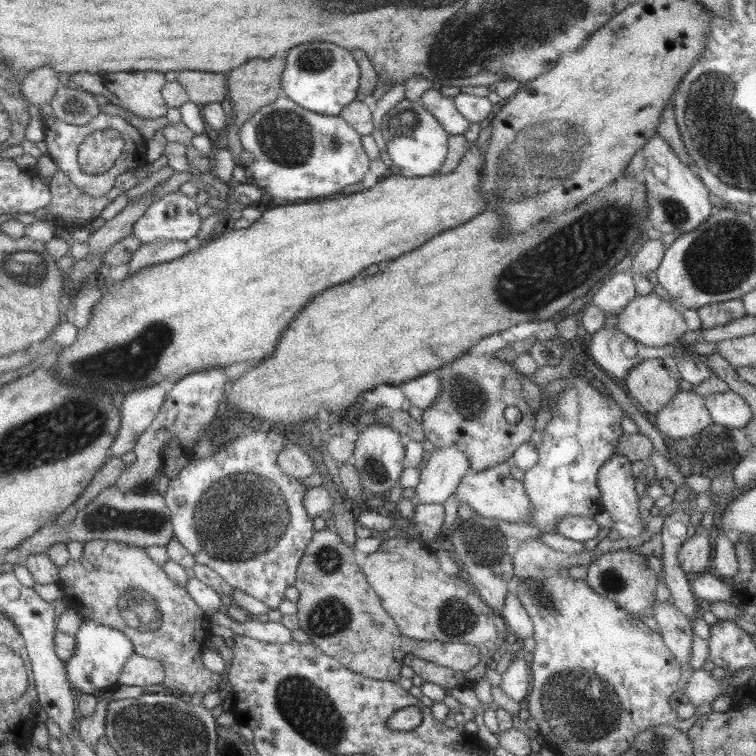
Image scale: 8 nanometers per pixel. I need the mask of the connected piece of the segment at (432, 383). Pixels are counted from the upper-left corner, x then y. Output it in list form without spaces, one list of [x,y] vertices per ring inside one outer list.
[[[427,372],[423,376],[407,380],[400,387],[404,398],[411,403],[411,406],[417,407],[421,411],[426,410],[439,395],[437,372]]]

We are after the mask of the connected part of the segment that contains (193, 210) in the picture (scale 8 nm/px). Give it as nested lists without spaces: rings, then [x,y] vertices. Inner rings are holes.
[[[180,191],[153,201],[133,222],[131,232],[140,243],[157,240],[187,241],[201,226],[201,206]],[[183,220],[187,220],[183,224]]]

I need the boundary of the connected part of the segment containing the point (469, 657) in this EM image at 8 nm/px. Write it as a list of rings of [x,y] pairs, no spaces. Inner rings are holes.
[[[323,527],[313,533],[297,565],[293,584],[298,591],[296,617],[298,628],[307,634],[311,643],[351,672],[375,680],[397,681],[404,656],[409,653],[451,671],[464,673],[476,666],[480,654],[472,644],[417,642],[401,636],[393,620],[381,608],[375,592],[365,582],[352,551],[335,530]]]

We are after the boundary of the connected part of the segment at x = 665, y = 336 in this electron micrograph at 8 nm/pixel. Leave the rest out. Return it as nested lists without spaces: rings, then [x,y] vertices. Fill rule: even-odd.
[[[653,292],[645,296],[636,296],[629,305],[616,316],[617,329],[627,334],[636,343],[647,347],[661,347],[673,344],[687,331],[687,326],[681,316],[681,309],[674,302],[666,302]]]

